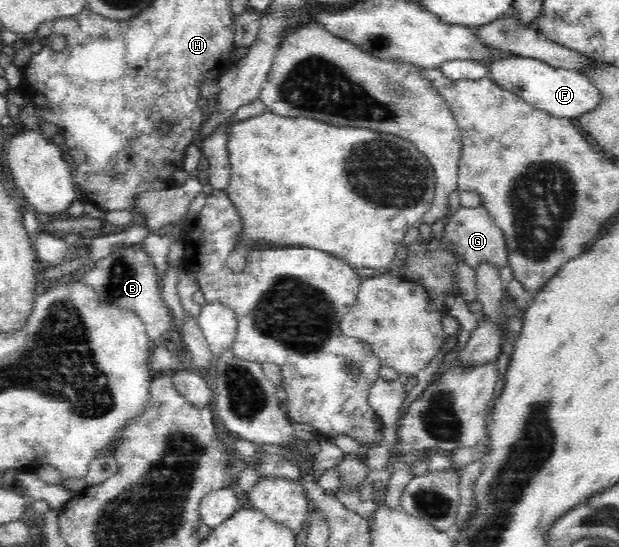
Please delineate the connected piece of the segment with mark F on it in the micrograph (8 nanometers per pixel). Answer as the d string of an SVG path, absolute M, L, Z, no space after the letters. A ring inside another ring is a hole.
M511 56L489 59L487 77L501 89L521 97L536 109L548 111L555 117L577 119L581 113L599 105L601 97L591 80L579 71L571 71L549 65L547 62L528 57Z

